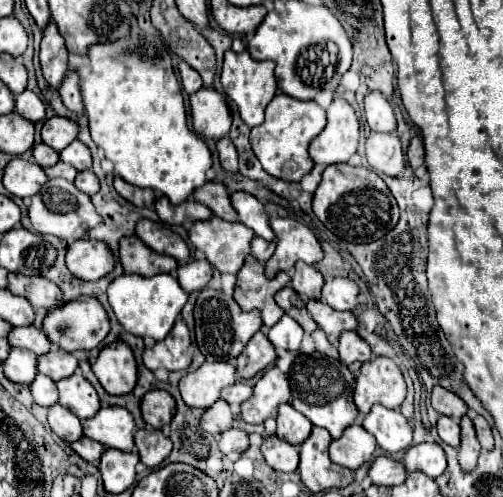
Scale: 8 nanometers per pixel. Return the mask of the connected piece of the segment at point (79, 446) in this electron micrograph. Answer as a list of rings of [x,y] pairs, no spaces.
[[[82,436],[82,438],[76,440],[76,442],[72,442],[70,448],[72,448],[82,460],[86,460],[86,462],[90,462],[90,464],[96,462],[96,460],[100,460],[100,456],[102,456],[102,452],[104,452],[104,446],[102,446],[100,442],[90,440],[90,438],[86,438],[86,436]]]

